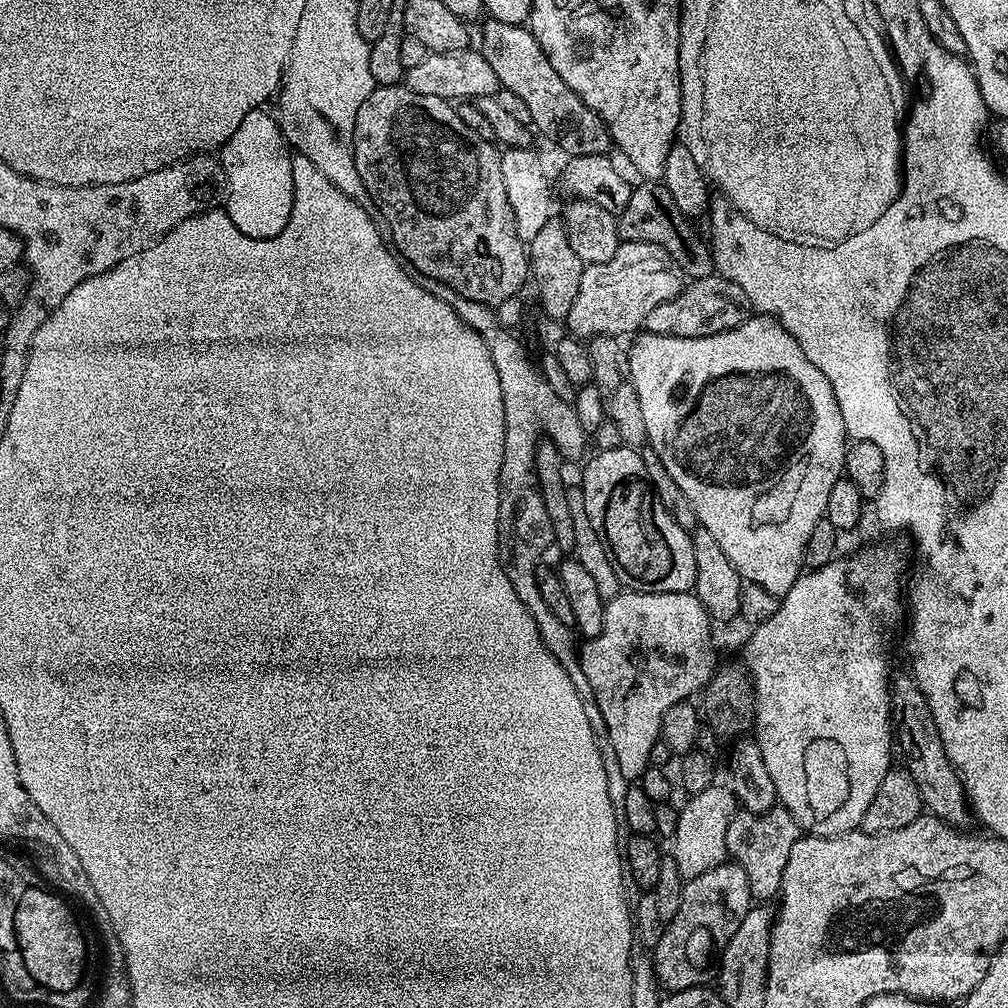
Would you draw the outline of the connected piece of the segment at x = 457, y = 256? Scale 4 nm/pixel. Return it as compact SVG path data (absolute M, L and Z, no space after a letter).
M403 83L378 86L362 102L358 110L358 118L354 126L354 162L358 166L358 174L362 178L362 186L366 186L366 194L372 199L372 208L380 211L379 219L384 219L383 227L388 227L387 235L390 244L398 253L399 259L413 273L421 277L446 282L450 290L462 294L462 298L470 298L470 302L482 302L489 306L495 306L506 302L506 298L517 295L530 276L530 265L525 241L518 238L518 230L514 222L514 210L510 210L510 198L506 198L506 185L502 183L502 166L500 165L500 152L497 145L491 140L483 140L462 118L458 118L455 107L449 101L442 98L430 98L430 94L414 94Z

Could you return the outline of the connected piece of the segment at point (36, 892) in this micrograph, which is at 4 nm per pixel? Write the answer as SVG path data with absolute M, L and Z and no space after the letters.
M25 887L22 898L18 898L14 926L20 931L24 960L28 960L32 976L36 976L36 980L44 980L44 984L52 984L52 988L68 988L76 984L76 976L80 976L80 956L84 956L84 952L80 952L82 924L68 909L69 901L63 895L44 888Z

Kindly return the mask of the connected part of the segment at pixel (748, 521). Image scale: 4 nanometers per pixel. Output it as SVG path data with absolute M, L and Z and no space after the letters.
M752 314L734 330L710 334L706 338L674 338L653 332L644 332L636 338L636 341L631 341L628 357L632 381L638 390L638 402L642 402L642 419L646 422L648 444L656 451L658 458L662 458L662 466L666 466L666 474L674 478L678 490L690 498L690 506L694 506L699 527L710 530L710 535L717 540L718 546L722 546L726 558L734 562L734 570L738 570L741 581L762 586L762 590L777 598L784 597L802 574L806 542L810 542L814 526L824 519L830 489L834 487L834 482L844 476L846 433L842 410L838 406L838 398L834 398L834 390L826 374L822 374L822 370L818 370L818 366L814 366L806 354L802 354L802 346L798 346L798 342L775 316Z

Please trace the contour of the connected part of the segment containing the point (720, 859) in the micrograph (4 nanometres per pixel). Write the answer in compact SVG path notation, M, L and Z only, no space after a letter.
M717 782L701 792L693 792L688 801L680 808L678 830L671 837L670 854L676 859L676 865L685 881L693 880L698 874L706 874L706 870L714 870L714 866L725 863L729 859L726 850L726 830L738 811L736 798L731 787Z

